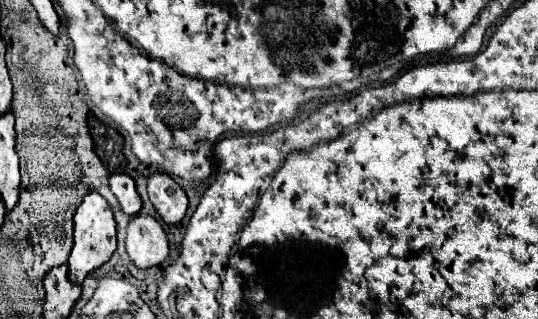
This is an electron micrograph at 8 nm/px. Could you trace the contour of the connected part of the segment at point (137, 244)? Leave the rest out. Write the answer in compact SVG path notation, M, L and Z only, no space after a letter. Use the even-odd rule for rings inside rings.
M137 215L127 229L127 253L141 267L157 267L169 257L169 241L157 219Z

